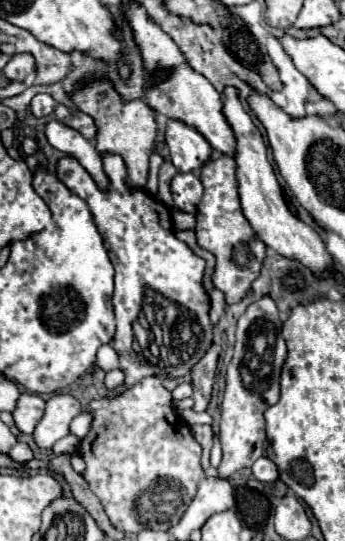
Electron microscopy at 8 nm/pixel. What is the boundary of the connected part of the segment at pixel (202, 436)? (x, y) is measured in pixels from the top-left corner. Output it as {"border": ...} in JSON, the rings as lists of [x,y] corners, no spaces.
{"border":[[[191,425],[191,433],[203,447],[201,465],[203,465],[203,469],[209,469],[209,451],[211,451],[211,443],[213,443],[213,429],[211,429],[211,425]]]}

